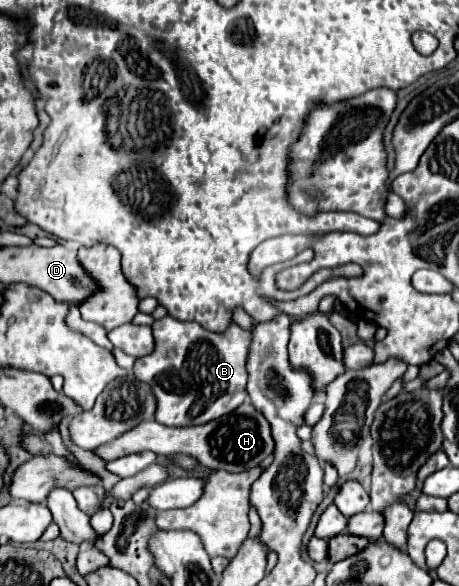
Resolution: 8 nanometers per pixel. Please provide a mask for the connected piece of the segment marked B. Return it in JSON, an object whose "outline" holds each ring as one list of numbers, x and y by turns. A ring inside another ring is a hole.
{"outline":[[164,317,152,325,156,349,136,359,134,373,140,381,148,381,156,393,156,421,172,427,202,425,222,417,242,405,246,399,246,355,250,333,232,323,222,333,208,331,194,321,176,321]]}

